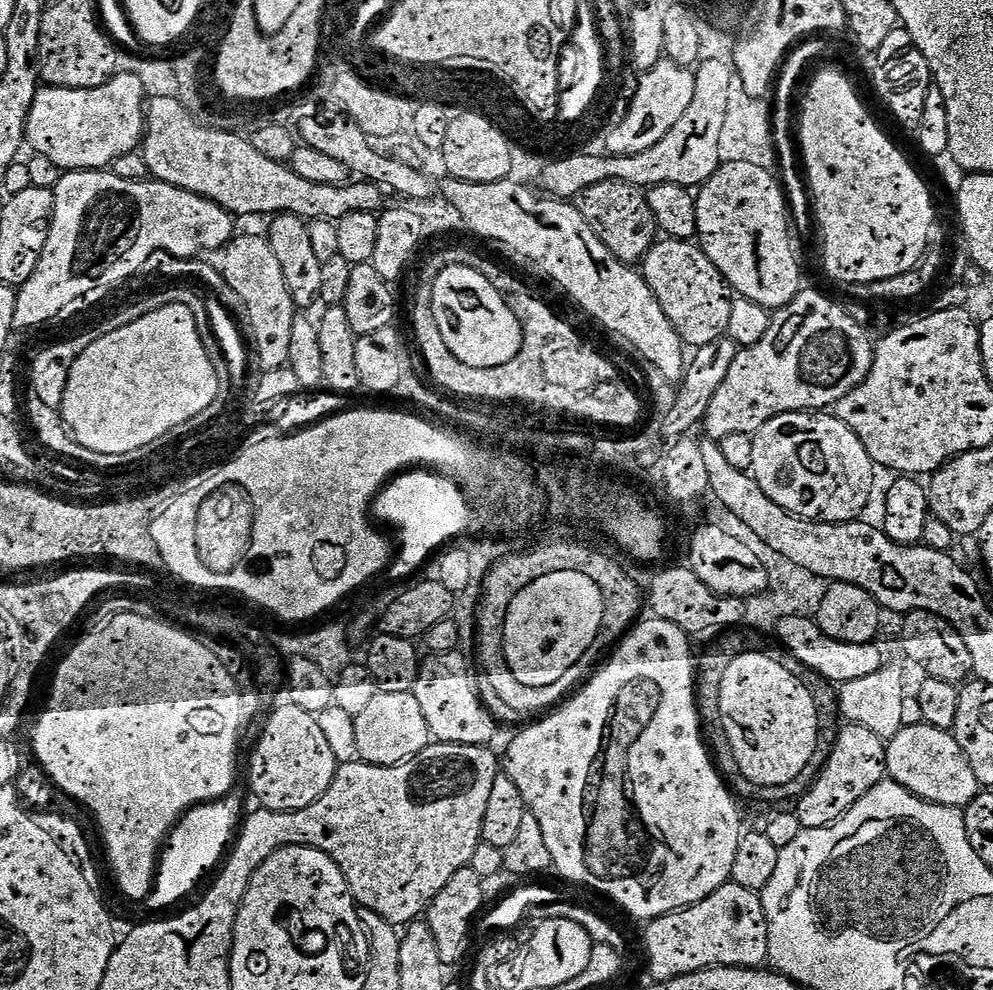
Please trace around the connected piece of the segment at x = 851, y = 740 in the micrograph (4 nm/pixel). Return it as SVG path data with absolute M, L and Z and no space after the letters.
M845 723L843 727L835 733L837 736L832 744L832 753L829 754L820 777L801 798L800 805L795 805L794 811L800 819L801 829L827 828L835 820L841 820L866 793L874 790L874 786L885 783L888 771L886 742L874 734L874 730L866 730L866 726Z

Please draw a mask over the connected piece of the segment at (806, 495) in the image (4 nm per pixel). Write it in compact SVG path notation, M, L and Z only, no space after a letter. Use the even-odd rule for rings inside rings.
M787 412L768 420L752 436L754 462L750 475L782 510L804 520L844 524L860 515L870 498L874 465L866 446L835 414Z

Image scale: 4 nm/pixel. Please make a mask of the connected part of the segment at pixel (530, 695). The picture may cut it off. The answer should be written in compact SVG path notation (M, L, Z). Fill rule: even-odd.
M478 612L478 652L480 662L484 668L484 678L493 683L494 690L502 697L502 702L512 710L518 710L522 714L534 712L542 708L557 705L564 697L567 697L588 675L591 664L595 663L595 656L588 650L578 662L566 670L563 677L557 682L552 682L548 687L526 686L518 682L514 674L509 670L508 662L504 654L504 624L508 612Z

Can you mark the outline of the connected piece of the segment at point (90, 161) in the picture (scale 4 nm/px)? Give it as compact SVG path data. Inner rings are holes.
M119 72L100 88L49 88L37 91L26 122L27 147L38 156L50 158L62 170L104 170L114 158L130 154L141 147L146 131L146 93L137 74Z

